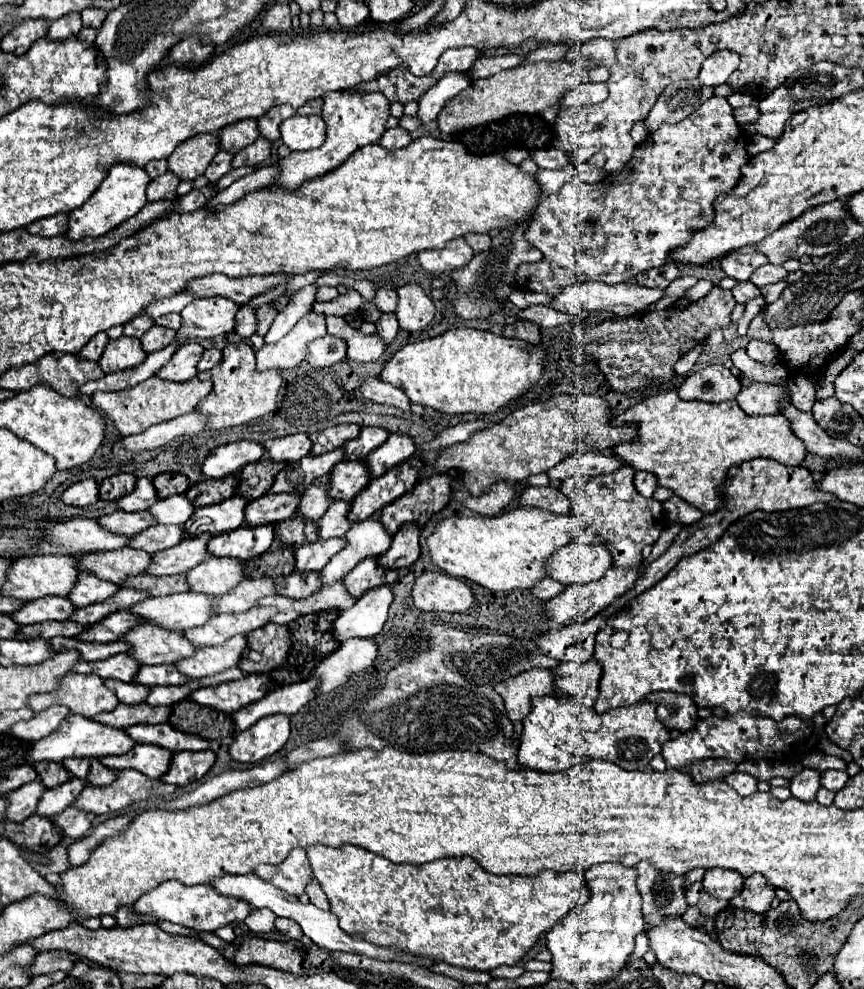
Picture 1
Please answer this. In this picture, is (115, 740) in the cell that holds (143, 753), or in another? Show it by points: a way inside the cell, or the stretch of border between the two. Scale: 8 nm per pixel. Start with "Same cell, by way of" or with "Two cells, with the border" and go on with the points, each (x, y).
Two cells, with the border (100, 759), (104, 756), (126, 754), (126, 752), (129, 752), (136, 744)

